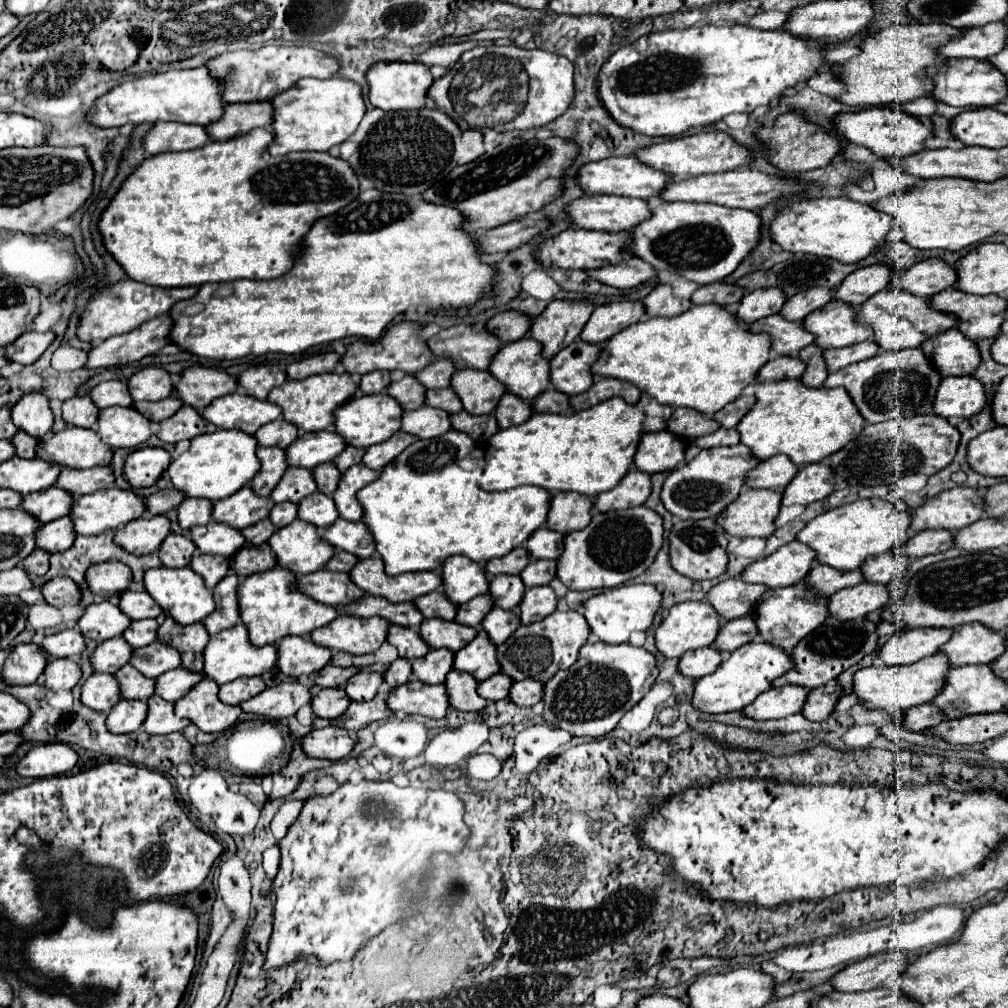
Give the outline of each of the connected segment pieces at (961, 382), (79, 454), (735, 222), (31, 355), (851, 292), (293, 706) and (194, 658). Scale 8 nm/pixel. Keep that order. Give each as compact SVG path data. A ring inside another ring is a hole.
M944 377L934 401L934 413L940 417L972 417L986 405L984 385L974 377Z
M68 427L44 439L36 455L44 461L60 463L72 469L110 465L112 461L112 449L104 445L98 431L82 427Z
M660 203L658 207L652 209L650 219L632 227L628 235L630 235L630 243L622 247L624 253L632 257L640 257L654 269L674 271L686 281L698 285L710 285L728 277L740 265L740 261L752 253L760 235L760 217L754 211L728 209L712 203Z
M46 331L46 333L24 333L12 345L4 347L4 357L8 361L12 361L12 363L28 365L28 363L34 363L52 341L54 341L54 333L52 331Z
M868 265L850 273L842 285L836 289L836 299L846 301L852 307L860 307L874 293L884 291L894 277L894 269L890 265Z
M282 681L274 687L264 689L260 695L240 703L242 711L254 713L266 719L284 719L296 715L300 707L312 701L312 683L304 681Z
M166 617L158 629L158 641L166 645L174 645L174 649L182 655L182 667L190 671L204 669L204 647L210 641L210 635L204 623L180 625L172 617Z

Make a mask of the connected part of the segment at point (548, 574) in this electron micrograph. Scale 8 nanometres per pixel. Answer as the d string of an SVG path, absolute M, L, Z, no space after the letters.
M536 559L536 561L532 561L532 565L528 565L528 569L524 569L524 573L520 577L526 587L548 585L556 577L556 569L558 569L556 561Z

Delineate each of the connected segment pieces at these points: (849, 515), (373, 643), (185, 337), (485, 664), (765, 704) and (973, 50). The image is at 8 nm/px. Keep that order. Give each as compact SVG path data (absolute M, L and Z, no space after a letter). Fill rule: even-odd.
M858 499L854 503L830 509L798 533L798 541L806 543L818 553L818 561L836 569L852 571L858 569L868 557L888 553L910 539L912 509L904 503L890 503L886 499Z
M338 615L332 623L316 629L312 641L332 651L346 651L352 655L374 653L388 637L390 623L384 617L354 617Z
M378 189L362 191L348 207L316 219L302 243L294 267L282 277L272 281L204 283L194 297L176 303L170 309L170 343L198 357L218 361L242 359L248 355L258 357L264 353L302 355L310 347L344 337L378 339L398 313L418 307L420 303L430 305L432 311L440 307L472 305L482 293L490 291L494 275L494 267L480 261L472 237L462 231L462 215L452 207L426 203L420 195L404 197L380 193Z
M480 631L478 637L456 653L454 669L472 673L478 681L484 681L500 671L496 657L496 645L490 641L486 631Z
M784 685L784 687L772 687L764 691L752 705L744 707L744 715L764 721L764 719L782 719L794 713L800 713L804 709L804 703L808 699L808 693L812 689L800 687L800 685Z
M990 23L980 27L962 29L960 37L940 47L942 57L974 57L988 59L1006 47L1006 25Z

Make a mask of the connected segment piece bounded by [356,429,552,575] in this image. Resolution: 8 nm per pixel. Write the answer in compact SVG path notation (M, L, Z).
M450 429L436 439L420 439L410 445L396 461L386 465L380 477L368 487L358 491L358 501L364 507L364 523L374 535L376 551L380 553L386 573L400 575L408 571L438 571L452 555L466 555L472 561L486 563L496 557L504 557L514 547L524 545L528 537L546 523L548 505L552 493L544 487L516 487L508 491L482 491L476 481L466 479L466 471L456 459L464 459L466 453L480 449L470 435Z

